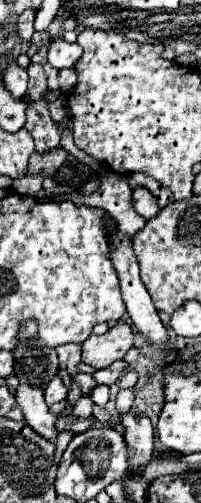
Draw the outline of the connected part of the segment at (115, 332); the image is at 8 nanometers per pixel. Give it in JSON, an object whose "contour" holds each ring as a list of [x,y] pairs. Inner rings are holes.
{"contour":[[[119,321],[113,325],[105,335],[89,335],[81,343],[81,359],[95,369],[103,369],[111,365],[117,359],[123,359],[123,355],[133,347],[135,333],[129,323]]]}

